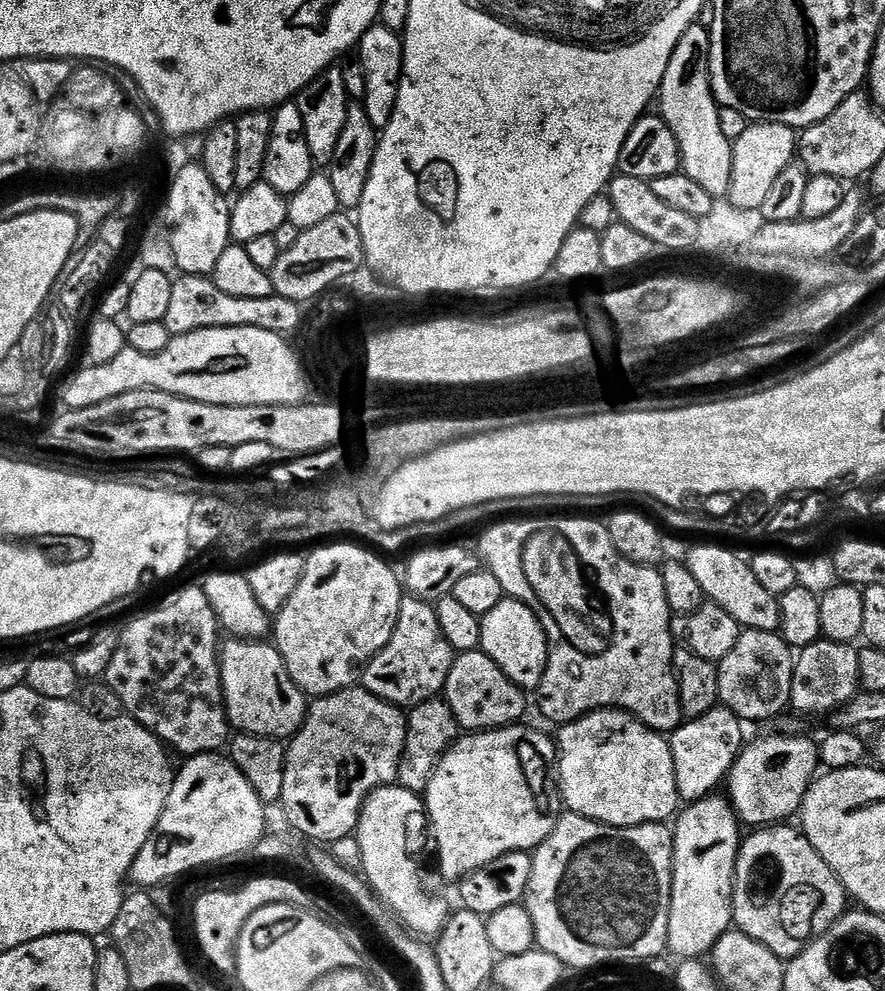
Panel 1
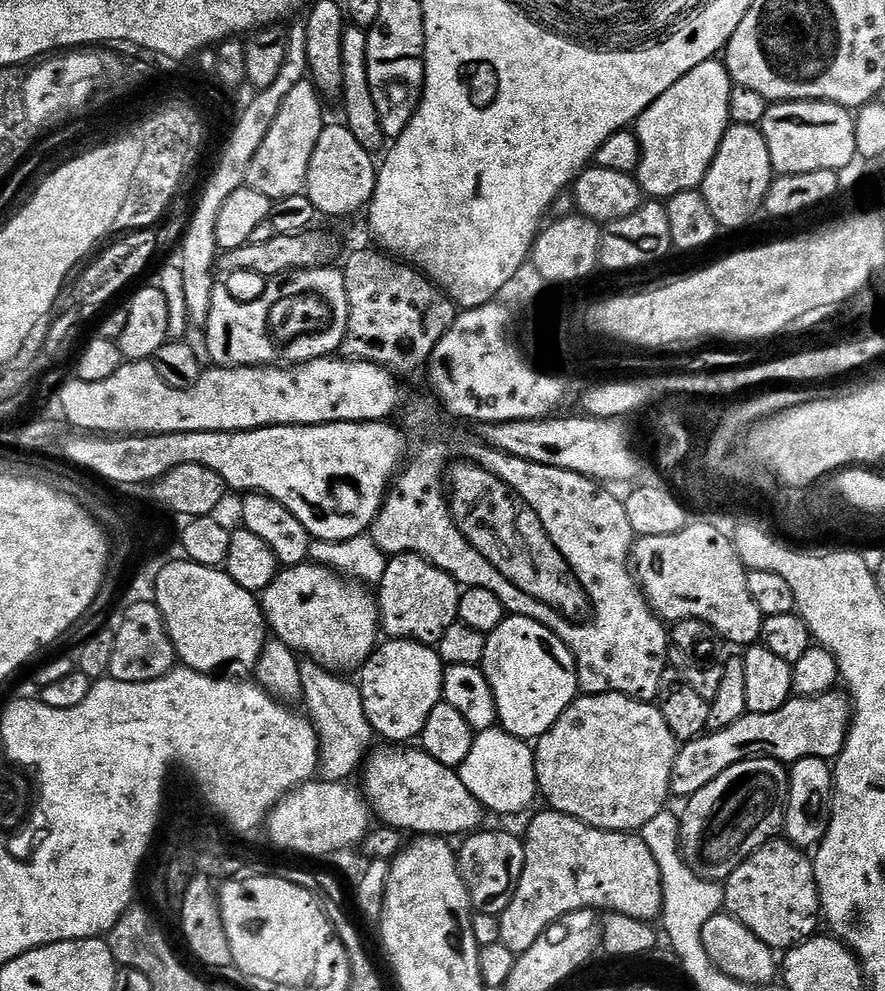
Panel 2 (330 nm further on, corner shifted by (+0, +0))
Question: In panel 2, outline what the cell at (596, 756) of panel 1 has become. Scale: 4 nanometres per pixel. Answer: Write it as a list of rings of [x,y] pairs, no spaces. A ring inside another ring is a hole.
[[[603,692],[597,696],[587,694],[577,695],[567,710],[554,722],[554,726],[546,734],[542,734],[534,744],[536,754],[536,783],[541,797],[548,799],[549,809],[573,816],[588,824],[591,828],[601,828],[607,832],[631,832],[643,829],[658,813],[665,811],[667,800],[670,800],[670,787],[672,781],[672,762],[678,751],[678,741],[662,718],[659,707],[655,703],[635,700],[633,696],[623,696],[621,692]]]

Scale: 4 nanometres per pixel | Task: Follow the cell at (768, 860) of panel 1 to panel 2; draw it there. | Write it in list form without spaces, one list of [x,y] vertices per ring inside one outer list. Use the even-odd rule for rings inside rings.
[[[783,838],[772,840],[752,852],[728,876],[728,884],[723,885],[724,908],[738,922],[756,935],[762,943],[773,950],[787,950],[805,935],[804,932],[818,916],[818,893],[816,880],[812,874],[812,860],[795,844],[789,844]]]

